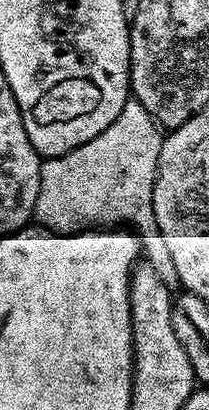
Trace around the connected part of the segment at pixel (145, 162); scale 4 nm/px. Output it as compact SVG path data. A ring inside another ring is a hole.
M130 97L119 117L91 141L66 155L49 157L41 164L39 197L33 214L44 230L62 237L102 225L155 224L153 186L159 165L162 128Z

